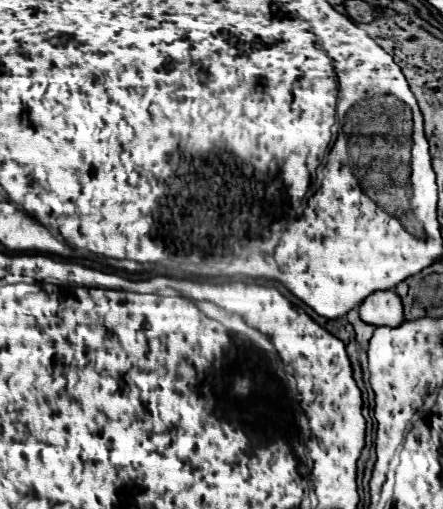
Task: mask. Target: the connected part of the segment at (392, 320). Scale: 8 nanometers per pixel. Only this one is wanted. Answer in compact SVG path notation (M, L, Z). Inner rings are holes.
M394 291L372 293L358 311L360 319L374 327L398 327L402 323L402 303Z

